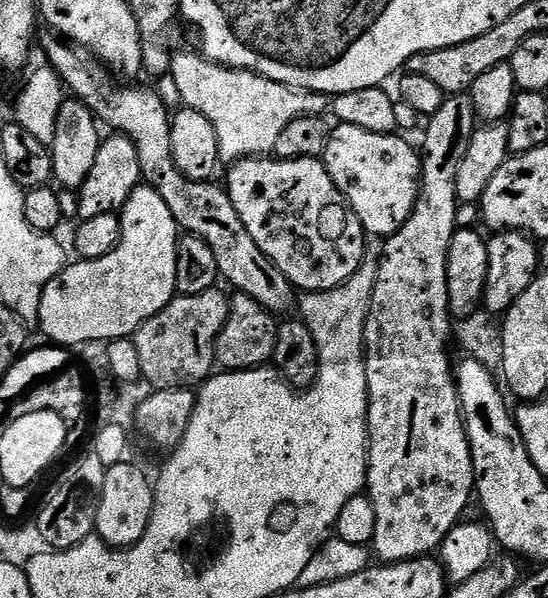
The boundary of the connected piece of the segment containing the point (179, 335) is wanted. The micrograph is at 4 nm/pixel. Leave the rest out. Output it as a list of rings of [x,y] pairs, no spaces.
[[[219,288],[208,289],[202,295],[189,297],[175,296],[171,303],[158,315],[151,317],[146,324],[141,325],[134,334],[138,347],[138,359],[142,362],[141,378],[157,389],[192,389],[213,376],[216,365],[216,340],[228,318],[229,294],[220,293]]]

